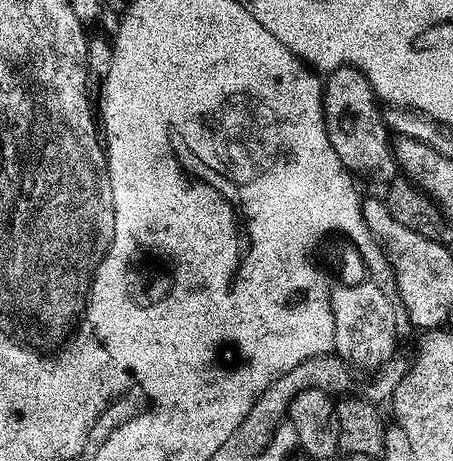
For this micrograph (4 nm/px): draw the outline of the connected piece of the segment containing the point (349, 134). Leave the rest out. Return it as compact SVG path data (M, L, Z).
M344 65L332 70L324 78L321 90L327 135L331 139L331 147L335 147L335 155L339 155L343 167L350 173L358 178L393 179L398 176L399 166L396 157L393 156L391 130L385 124L382 110L377 110L377 97L373 92L374 86L362 69Z

